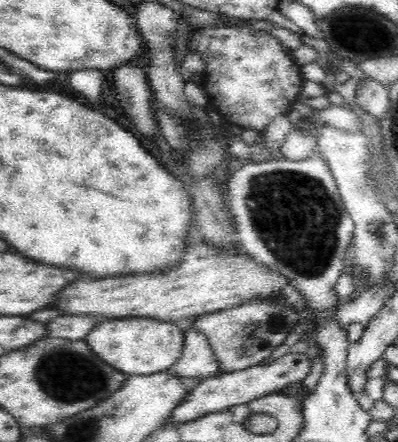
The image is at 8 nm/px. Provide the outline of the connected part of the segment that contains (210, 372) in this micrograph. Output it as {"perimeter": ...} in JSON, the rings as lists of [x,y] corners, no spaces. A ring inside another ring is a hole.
{"perimeter":[[[194,327],[183,331],[185,343],[182,356],[169,368],[172,375],[182,379],[202,380],[223,372],[219,368],[208,337]]]}

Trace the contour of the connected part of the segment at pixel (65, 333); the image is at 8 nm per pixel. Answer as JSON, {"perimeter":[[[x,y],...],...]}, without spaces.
{"perimeter":[[[62,315],[53,318],[46,324],[48,332],[46,337],[61,338],[62,340],[82,340],[96,324],[99,323],[98,317],[90,315]]]}

